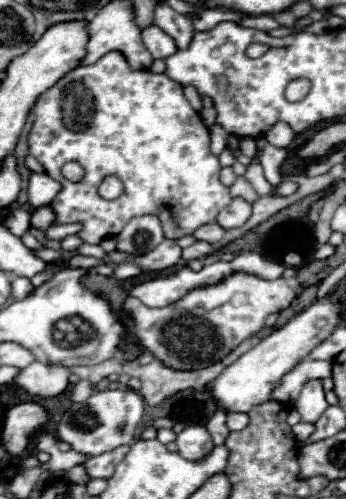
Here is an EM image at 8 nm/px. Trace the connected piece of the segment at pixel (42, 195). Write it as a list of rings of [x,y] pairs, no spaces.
[[[31,174],[29,178],[29,204],[33,208],[41,208],[53,202],[53,198],[61,192],[61,184],[57,180],[53,180],[47,174]]]

